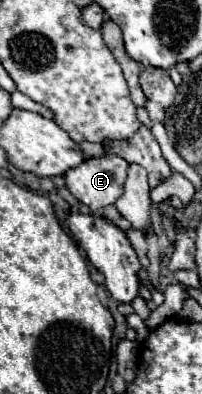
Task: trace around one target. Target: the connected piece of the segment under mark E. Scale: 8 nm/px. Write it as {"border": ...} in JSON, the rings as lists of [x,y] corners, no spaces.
{"border":[[[108,154],[98,160],[84,160],[80,166],[70,168],[64,174],[64,182],[76,200],[96,212],[120,198],[126,172],[128,162],[116,154]]]}

